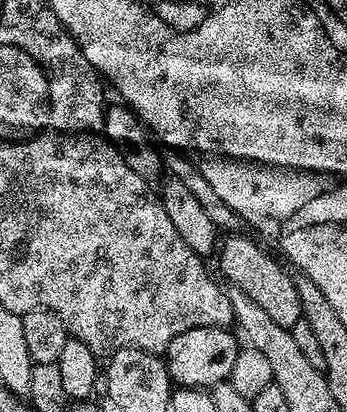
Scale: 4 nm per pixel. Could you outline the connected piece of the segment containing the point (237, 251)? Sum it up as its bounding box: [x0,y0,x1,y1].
[217,232,303,328]

